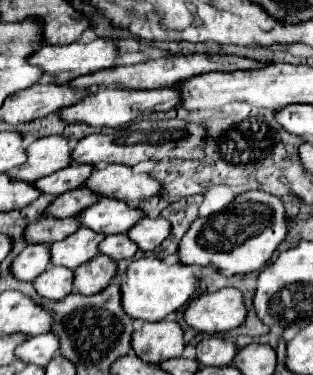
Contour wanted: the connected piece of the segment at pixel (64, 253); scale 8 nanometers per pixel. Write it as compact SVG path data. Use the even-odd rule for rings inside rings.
M79 228L75 234L67 236L65 240L53 242L49 246L49 256L53 266L63 266L75 270L77 266L85 264L85 260L91 260L97 256L97 244L103 240L103 236L97 236L97 232L89 232L89 228Z

